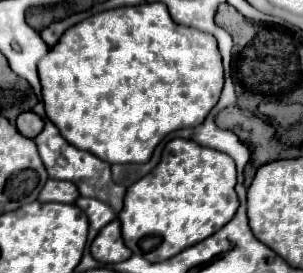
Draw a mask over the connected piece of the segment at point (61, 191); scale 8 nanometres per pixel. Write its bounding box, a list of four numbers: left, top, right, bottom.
[39,180,79,204]

